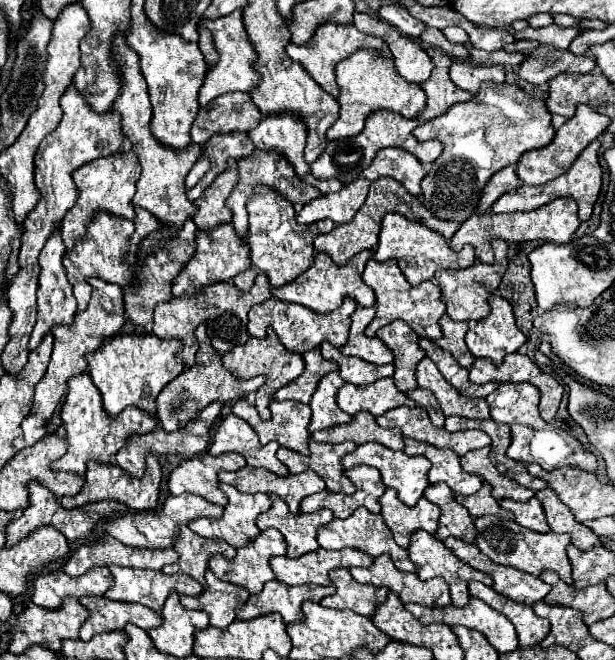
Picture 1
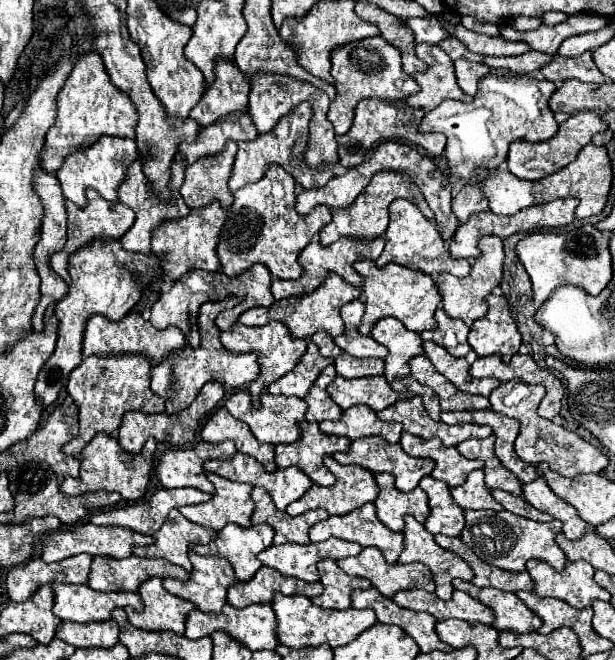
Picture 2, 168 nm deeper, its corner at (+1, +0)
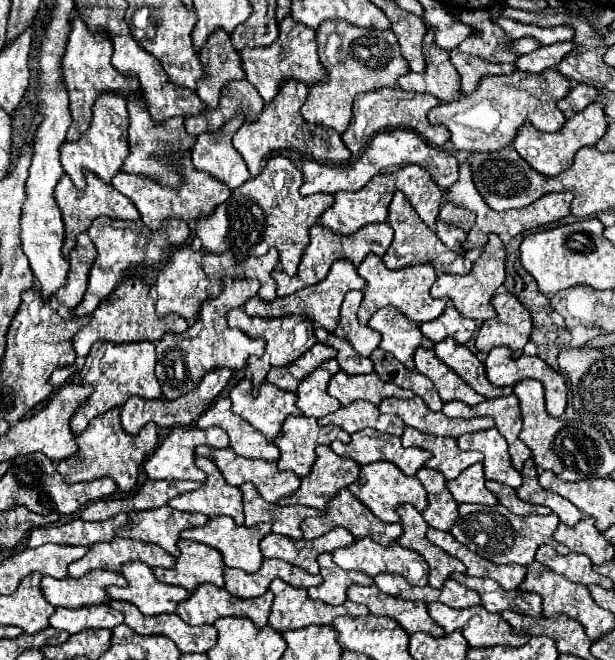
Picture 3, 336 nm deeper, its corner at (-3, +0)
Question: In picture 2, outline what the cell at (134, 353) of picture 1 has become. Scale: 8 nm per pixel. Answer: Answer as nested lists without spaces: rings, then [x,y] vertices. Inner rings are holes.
[[[129,312],[125,318],[121,318],[119,322],[113,322],[105,316],[93,316],[87,320],[85,324],[85,332],[83,332],[83,356],[111,356],[111,354],[147,354],[149,360],[155,364],[159,360],[163,360],[167,354],[171,354],[171,350],[179,350],[181,346],[185,346],[185,336],[181,334],[181,330],[173,328],[165,328],[165,330],[157,330],[149,320],[145,320],[139,312]]]

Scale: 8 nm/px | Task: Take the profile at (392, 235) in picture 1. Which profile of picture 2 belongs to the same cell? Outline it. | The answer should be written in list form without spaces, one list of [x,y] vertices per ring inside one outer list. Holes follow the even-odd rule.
[[[393,200],[389,206],[389,226],[385,230],[385,250],[383,254],[377,258],[377,266],[383,268],[391,262],[407,266],[407,268],[417,268],[429,276],[437,276],[441,272],[449,272],[453,276],[467,276],[471,266],[467,260],[455,260],[451,258],[451,254],[445,250],[443,240],[439,238],[437,226],[433,222],[429,222],[419,210],[417,206],[409,204],[407,200]]]

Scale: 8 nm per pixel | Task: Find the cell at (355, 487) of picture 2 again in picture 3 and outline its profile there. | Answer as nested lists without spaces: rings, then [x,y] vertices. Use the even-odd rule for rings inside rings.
[[[317,446],[317,462],[309,478],[301,478],[301,488],[293,498],[285,498],[279,506],[309,506],[327,510],[327,504],[341,488],[347,488],[359,478],[361,466],[349,458],[331,452],[329,446]]]

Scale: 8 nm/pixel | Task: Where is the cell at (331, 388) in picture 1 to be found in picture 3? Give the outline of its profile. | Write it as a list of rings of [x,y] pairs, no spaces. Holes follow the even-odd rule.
[[[329,360],[301,382],[297,390],[297,406],[303,410],[305,416],[323,418],[341,408],[341,404],[327,394],[327,384],[339,370],[339,364],[335,360]]]

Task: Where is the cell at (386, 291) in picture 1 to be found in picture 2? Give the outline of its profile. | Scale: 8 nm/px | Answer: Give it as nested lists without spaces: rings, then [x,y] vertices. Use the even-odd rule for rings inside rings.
[[[373,260],[355,262],[355,270],[363,276],[363,292],[365,292],[365,314],[359,324],[361,334],[369,334],[373,324],[385,316],[393,316],[405,324],[405,328],[423,332],[435,328],[435,310],[441,302],[435,282],[429,274],[419,270],[409,270],[399,264],[387,264],[385,268],[377,268]]]

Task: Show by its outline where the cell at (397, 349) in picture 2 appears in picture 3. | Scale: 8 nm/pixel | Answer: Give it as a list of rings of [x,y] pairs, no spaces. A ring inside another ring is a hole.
[[[387,306],[381,312],[377,312],[369,326],[381,334],[381,348],[391,352],[407,370],[413,370],[413,352],[421,348],[431,348],[435,342],[425,338],[419,330],[419,324],[409,322],[397,308]]]

